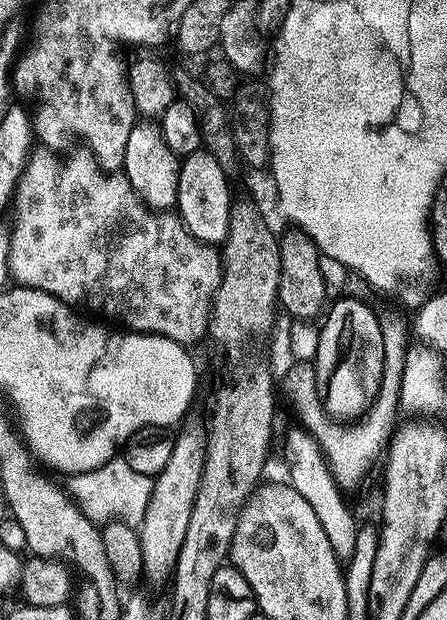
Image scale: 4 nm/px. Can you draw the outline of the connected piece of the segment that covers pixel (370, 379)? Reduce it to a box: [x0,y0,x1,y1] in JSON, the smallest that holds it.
[314,300,382,418]

